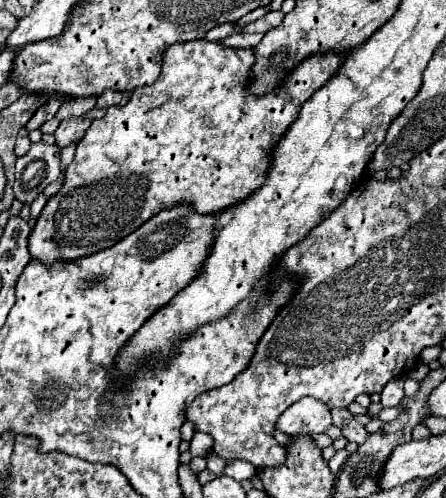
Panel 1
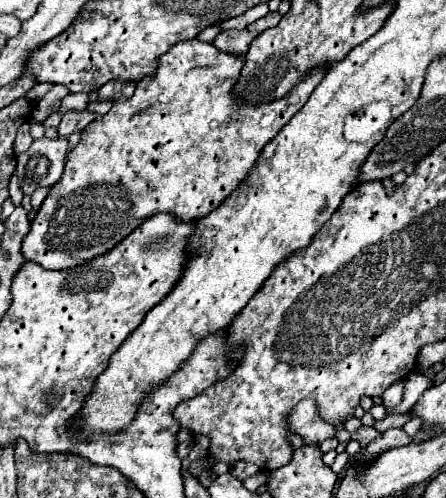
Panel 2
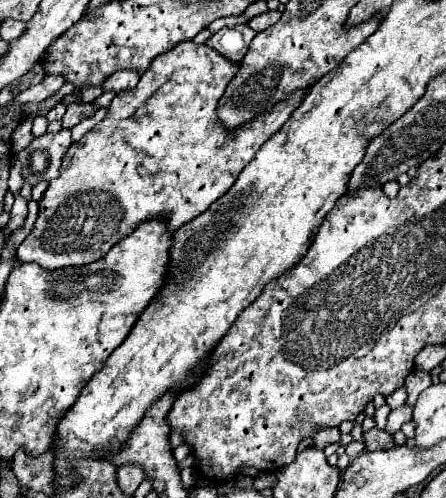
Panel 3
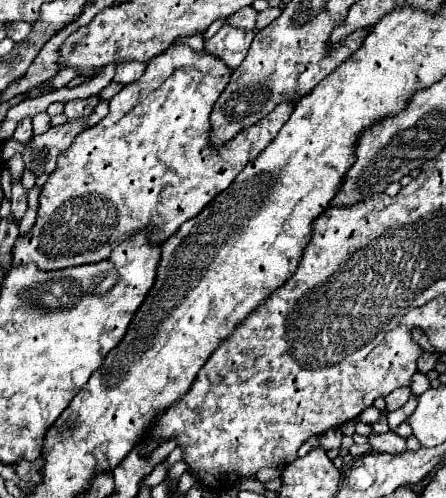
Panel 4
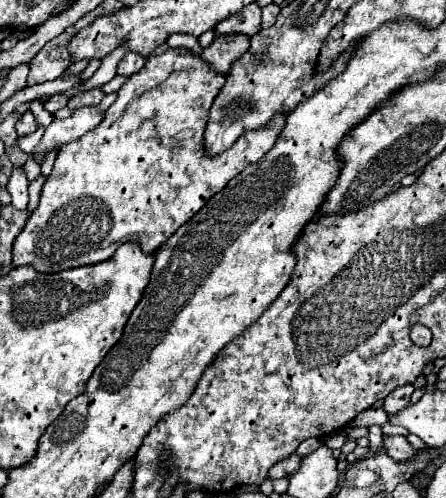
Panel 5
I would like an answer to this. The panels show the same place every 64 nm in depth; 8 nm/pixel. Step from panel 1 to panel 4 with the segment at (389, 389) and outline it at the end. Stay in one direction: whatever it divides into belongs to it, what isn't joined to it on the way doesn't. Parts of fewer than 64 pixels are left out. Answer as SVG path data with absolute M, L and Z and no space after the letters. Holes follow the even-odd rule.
M398 388L396 392L386 396L386 406L388 406L390 412L398 410L398 408L402 408L408 402L408 398L410 398L410 388Z

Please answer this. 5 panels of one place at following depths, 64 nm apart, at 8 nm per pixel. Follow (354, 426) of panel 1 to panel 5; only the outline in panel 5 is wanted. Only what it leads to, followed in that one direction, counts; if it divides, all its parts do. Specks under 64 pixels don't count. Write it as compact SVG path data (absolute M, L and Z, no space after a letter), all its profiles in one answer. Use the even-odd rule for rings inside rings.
M384 436L384 450L394 458L394 460L406 460L414 456L414 448L408 444L404 436Z

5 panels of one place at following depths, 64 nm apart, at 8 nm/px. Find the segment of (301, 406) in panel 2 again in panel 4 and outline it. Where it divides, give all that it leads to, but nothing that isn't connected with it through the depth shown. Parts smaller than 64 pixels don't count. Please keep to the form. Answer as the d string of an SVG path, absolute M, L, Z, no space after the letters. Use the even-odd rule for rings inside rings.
M332 428L330 432L324 432L318 440L320 440L320 448L324 448L324 450L330 450L330 448L340 448L342 432L340 432L340 428Z

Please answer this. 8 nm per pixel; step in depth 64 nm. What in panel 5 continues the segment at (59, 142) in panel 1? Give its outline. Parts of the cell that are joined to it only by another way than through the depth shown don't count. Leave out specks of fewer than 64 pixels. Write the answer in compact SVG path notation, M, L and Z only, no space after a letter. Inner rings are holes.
M90 90L90 92L82 92L82 94L78 94L78 96L74 96L74 98L70 98L68 100L68 108L74 112L74 110L78 110L78 108L86 108L86 106L96 106L96 104L100 104L100 100L104 98L104 92L102 90Z

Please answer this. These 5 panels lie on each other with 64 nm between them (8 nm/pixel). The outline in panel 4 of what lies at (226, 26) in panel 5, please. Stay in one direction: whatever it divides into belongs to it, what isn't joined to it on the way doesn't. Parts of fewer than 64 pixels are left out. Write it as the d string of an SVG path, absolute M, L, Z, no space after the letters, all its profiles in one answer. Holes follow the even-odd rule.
M248 6L248 8L242 8L242 12L236 12L236 16L226 18L226 24L236 26L236 28L244 28L244 30L254 30L256 16L258 16L258 12L252 6Z

